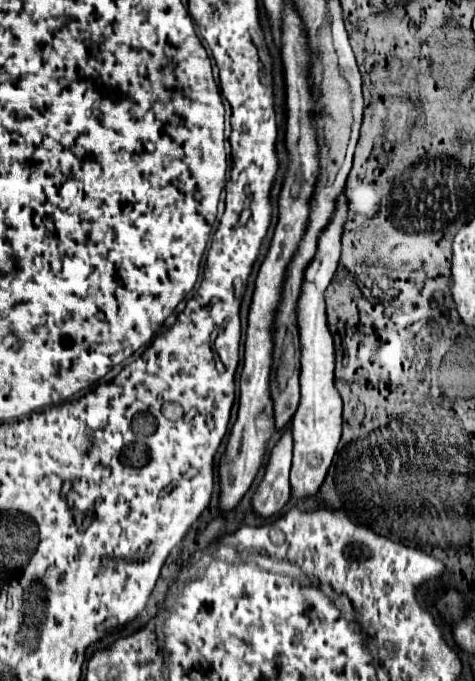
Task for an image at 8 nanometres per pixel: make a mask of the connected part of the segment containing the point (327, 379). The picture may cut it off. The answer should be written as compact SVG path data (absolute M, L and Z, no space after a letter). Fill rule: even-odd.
M346 192L336 200L336 212L328 222L328 228L320 232L318 250L304 270L302 290L296 304L296 320L300 332L300 404L292 418L292 434L294 434L294 460L290 470L290 494L292 498L308 498L320 490L324 476L332 464L336 454L340 432L342 432L342 400L334 386L334 338L326 320L326 304L324 292L332 282L332 276L338 268L340 252L342 252L342 232L348 214Z

